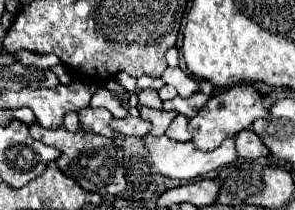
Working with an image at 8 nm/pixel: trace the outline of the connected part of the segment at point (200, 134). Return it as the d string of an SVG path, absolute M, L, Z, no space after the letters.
M236 84L220 94L214 94L204 108L198 110L198 114L190 120L190 132L194 134L194 144L200 150L214 150L218 148L226 138L234 138L244 128L250 128L254 120L268 116L268 110L262 104L262 96L256 86L252 84Z

